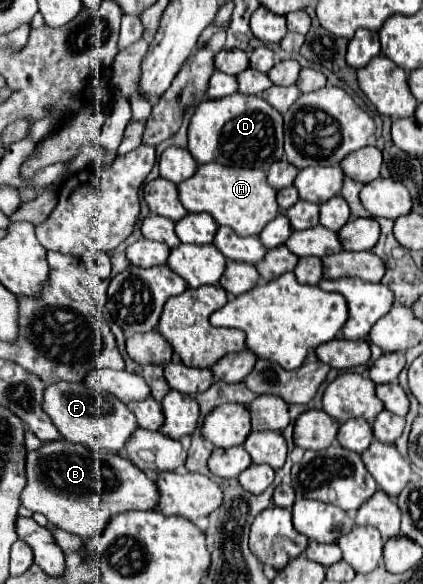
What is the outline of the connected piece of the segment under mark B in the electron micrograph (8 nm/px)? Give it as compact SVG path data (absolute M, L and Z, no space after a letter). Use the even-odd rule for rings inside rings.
M60 439L58 443L44 443L38 451L28 451L26 457L26 491L22 491L20 503L30 509L42 513L54 527L74 533L82 537L84 541L94 539L104 533L106 525L114 519L114 515L140 509L140 511L152 511L160 503L160 493L156 487L156 481L150 479L144 471L134 467L128 457L114 455L114 453L96 453L86 451L86 447L78 447L76 443L66 443L66 439Z

